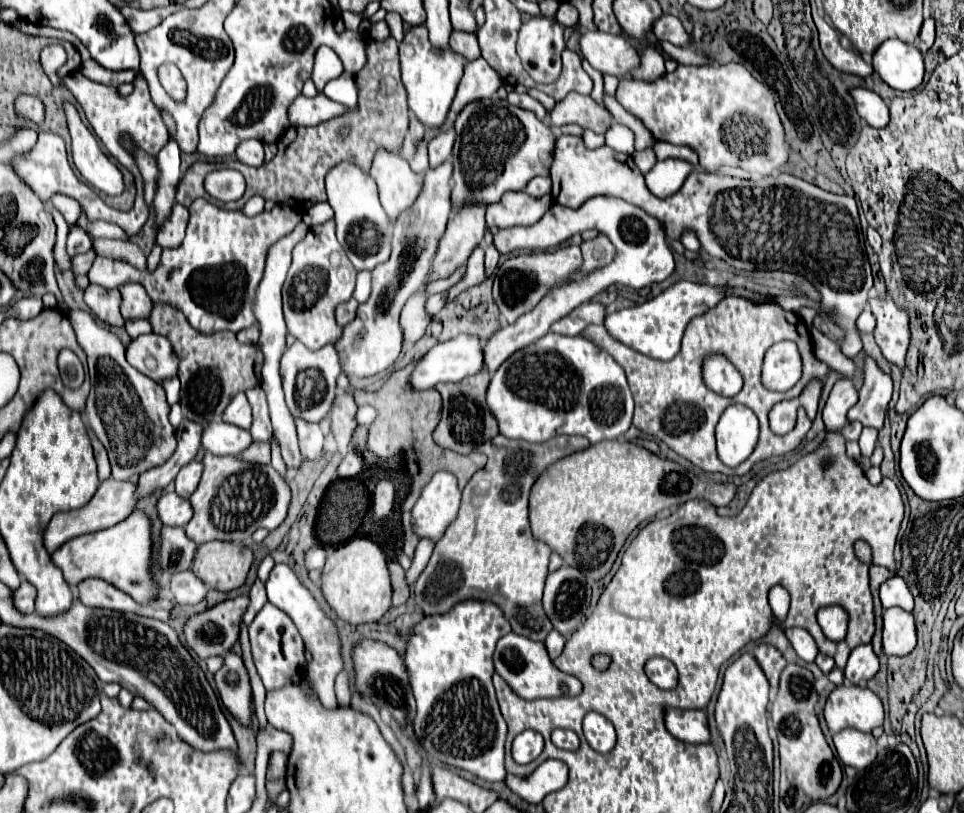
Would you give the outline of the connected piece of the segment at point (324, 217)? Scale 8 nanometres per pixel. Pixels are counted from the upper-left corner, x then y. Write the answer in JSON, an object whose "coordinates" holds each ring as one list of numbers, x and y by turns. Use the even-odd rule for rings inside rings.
{"coordinates":[[327,201,322,204,314,204,312,208,308,208,304,214,302,214,302,220,308,224,308,226,318,226,318,224,324,224,328,220,334,218,334,212,330,208,330,204]]}

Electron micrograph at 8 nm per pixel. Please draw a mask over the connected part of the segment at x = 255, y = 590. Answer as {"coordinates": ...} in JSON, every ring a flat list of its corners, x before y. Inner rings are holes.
{"coordinates":[[258,577,250,589,249,598,250,604,245,615,243,616,243,622,247,627,249,627,258,611,260,611,260,609,267,602,265,585,260,581]]}

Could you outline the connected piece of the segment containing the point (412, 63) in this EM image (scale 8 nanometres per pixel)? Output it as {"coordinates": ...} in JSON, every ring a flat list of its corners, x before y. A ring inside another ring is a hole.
{"coordinates":[[414,26,400,42,400,74,408,94,410,112,426,126,426,130,440,128,448,116,456,86,462,78,464,58,452,50,436,50,428,40,426,26]]}

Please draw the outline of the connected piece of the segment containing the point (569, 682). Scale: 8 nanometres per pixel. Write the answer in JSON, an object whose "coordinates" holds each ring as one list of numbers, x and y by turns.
{"coordinates":[[506,634,498,640,496,652,494,652,494,666,496,666,496,672,510,684,510,688,524,700,558,698,558,696,572,698,582,690,580,680,576,680,570,674,564,674,562,670,556,670,544,642,532,642,518,634]]}

